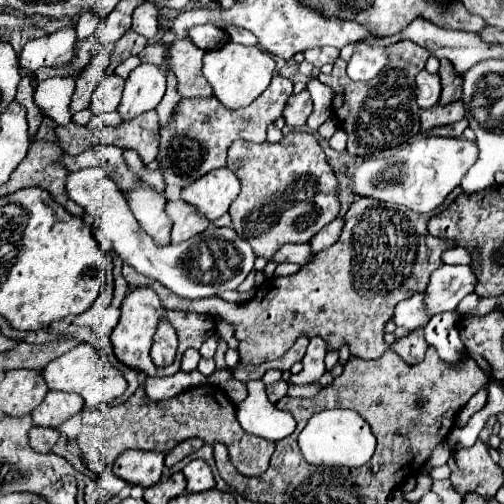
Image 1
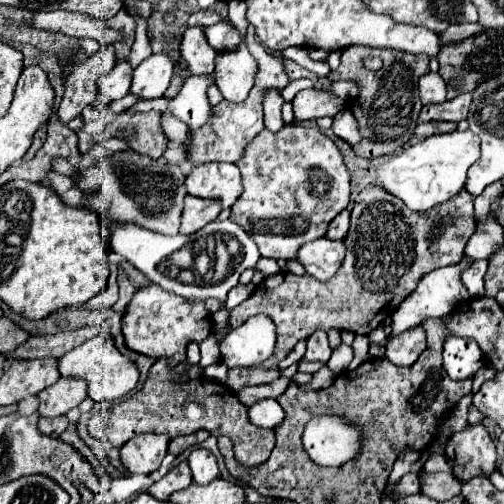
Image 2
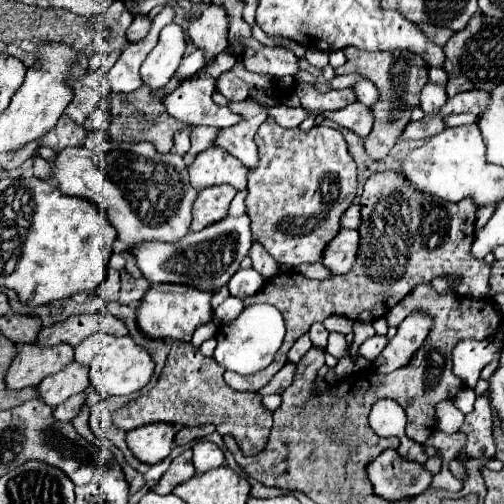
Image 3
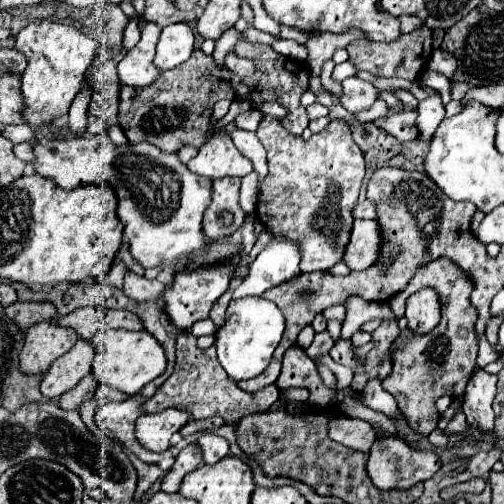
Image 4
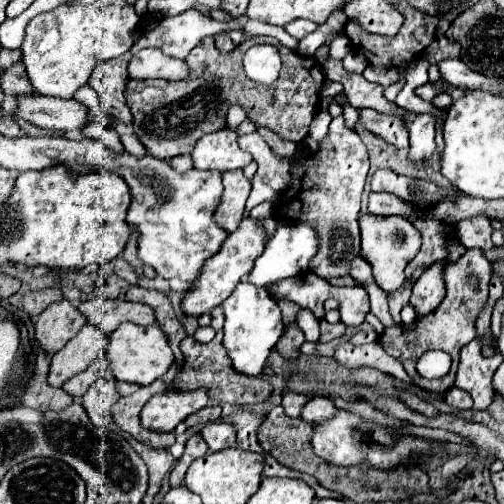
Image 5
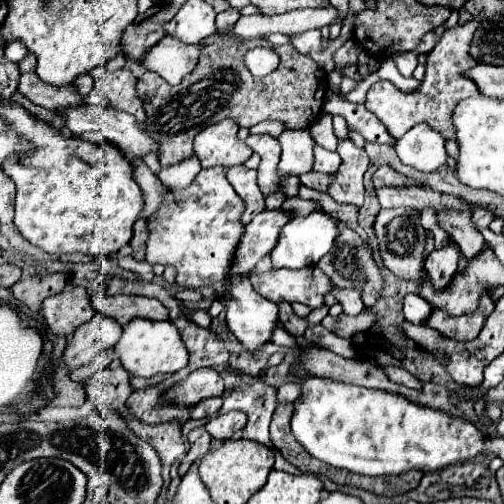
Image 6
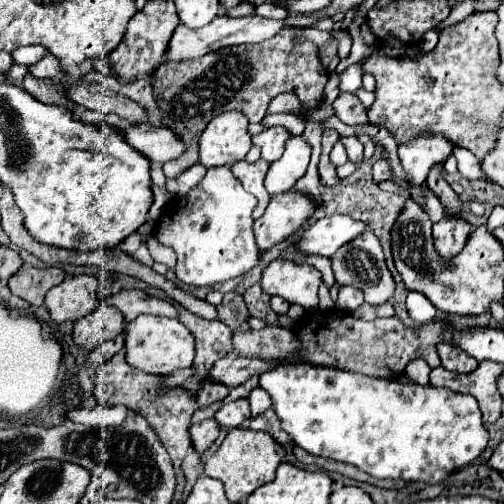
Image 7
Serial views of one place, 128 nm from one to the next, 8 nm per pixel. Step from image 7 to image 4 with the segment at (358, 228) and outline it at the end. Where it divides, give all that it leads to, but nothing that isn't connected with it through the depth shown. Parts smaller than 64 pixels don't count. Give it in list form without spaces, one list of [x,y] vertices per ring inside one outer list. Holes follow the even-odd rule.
[[[270,240],[268,246],[252,262],[248,278],[240,282],[232,298],[238,300],[246,296],[262,296],[268,288],[274,288],[276,284],[298,276],[298,264],[300,252],[296,244],[290,244],[290,240]]]

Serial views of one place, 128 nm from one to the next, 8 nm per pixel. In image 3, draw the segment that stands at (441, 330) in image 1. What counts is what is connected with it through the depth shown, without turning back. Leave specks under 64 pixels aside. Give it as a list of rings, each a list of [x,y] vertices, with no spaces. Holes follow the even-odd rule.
[[[496,338],[460,340],[452,350],[452,372],[460,380],[464,380],[468,388],[474,388],[480,378],[480,370],[488,362],[498,360],[500,350],[502,350],[502,342],[498,342]]]

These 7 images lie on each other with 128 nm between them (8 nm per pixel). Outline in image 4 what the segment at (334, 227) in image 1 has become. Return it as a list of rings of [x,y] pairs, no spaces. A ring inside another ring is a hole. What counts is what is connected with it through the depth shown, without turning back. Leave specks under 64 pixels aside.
[[[362,200],[362,202],[358,202],[358,204],[354,206],[354,210],[352,210],[352,216],[354,216],[354,218],[372,220],[372,218],[376,216],[376,210],[374,210],[374,206],[372,206],[368,200]]]

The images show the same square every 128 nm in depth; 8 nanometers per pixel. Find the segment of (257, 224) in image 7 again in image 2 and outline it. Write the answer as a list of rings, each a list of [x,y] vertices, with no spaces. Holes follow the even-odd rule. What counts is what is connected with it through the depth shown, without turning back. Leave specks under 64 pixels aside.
[[[156,284],[136,290],[126,312],[122,316],[122,334],[128,348],[150,358],[166,358],[168,366],[178,366],[186,360],[186,346],[190,342],[202,342],[212,332],[212,316],[204,308],[204,302],[190,304],[184,298],[162,290]]]

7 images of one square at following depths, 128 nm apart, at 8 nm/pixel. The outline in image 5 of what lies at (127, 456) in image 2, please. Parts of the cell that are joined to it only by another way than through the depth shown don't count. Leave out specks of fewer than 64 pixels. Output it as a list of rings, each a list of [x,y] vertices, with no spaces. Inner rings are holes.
[[[160,392],[152,396],[140,412],[140,424],[146,430],[170,432],[190,414],[208,404],[208,392]]]

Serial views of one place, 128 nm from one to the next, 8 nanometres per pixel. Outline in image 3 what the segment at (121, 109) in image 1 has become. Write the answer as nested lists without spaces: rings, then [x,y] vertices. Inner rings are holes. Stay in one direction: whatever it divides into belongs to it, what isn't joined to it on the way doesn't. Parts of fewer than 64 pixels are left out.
[[[168,24],[160,32],[160,40],[140,66],[142,84],[148,88],[164,88],[176,72],[186,50],[184,32],[178,24]]]

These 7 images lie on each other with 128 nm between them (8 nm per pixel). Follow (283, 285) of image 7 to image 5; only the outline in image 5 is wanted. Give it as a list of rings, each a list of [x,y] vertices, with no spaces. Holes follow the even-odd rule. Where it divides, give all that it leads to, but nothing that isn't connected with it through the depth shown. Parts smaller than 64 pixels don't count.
[[[310,272],[304,276],[294,276],[292,280],[280,280],[280,284],[268,286],[268,294],[276,298],[286,298],[290,302],[296,302],[302,308],[312,310],[312,314],[322,320],[324,318],[324,300],[332,298],[332,288],[324,278],[316,278]]]

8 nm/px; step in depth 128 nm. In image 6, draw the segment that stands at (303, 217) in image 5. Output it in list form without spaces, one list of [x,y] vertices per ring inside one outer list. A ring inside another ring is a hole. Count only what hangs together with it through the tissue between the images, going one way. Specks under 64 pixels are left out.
[[[338,140],[336,152],[342,158],[332,184],[328,186],[328,194],[342,204],[342,200],[364,200],[364,172],[368,170],[368,156],[364,148],[354,146],[352,140]],[[336,220],[336,226],[338,226],[338,236],[334,240],[334,246],[332,250],[318,262],[318,268],[338,286],[338,288],[356,288],[364,294],[364,304],[368,308],[372,308],[380,296],[380,290],[382,290],[382,276],[380,276],[380,270],[374,262],[374,258],[370,256],[370,250],[366,250],[362,238],[346,226],[346,222],[342,220]]]

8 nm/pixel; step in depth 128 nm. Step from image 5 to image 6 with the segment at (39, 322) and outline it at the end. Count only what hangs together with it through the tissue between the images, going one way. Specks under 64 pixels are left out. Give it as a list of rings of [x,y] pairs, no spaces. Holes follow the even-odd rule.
[[[66,288],[42,304],[44,320],[52,334],[70,336],[80,324],[94,316],[90,296],[84,288]]]

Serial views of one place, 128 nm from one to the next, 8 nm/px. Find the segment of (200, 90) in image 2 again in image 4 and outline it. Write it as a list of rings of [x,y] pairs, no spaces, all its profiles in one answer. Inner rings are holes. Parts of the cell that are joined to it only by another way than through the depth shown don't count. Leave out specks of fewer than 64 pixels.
[[[246,110],[234,118],[234,124],[236,124],[236,128],[242,128],[242,130],[256,130],[260,118],[262,118],[262,114],[258,110]]]

